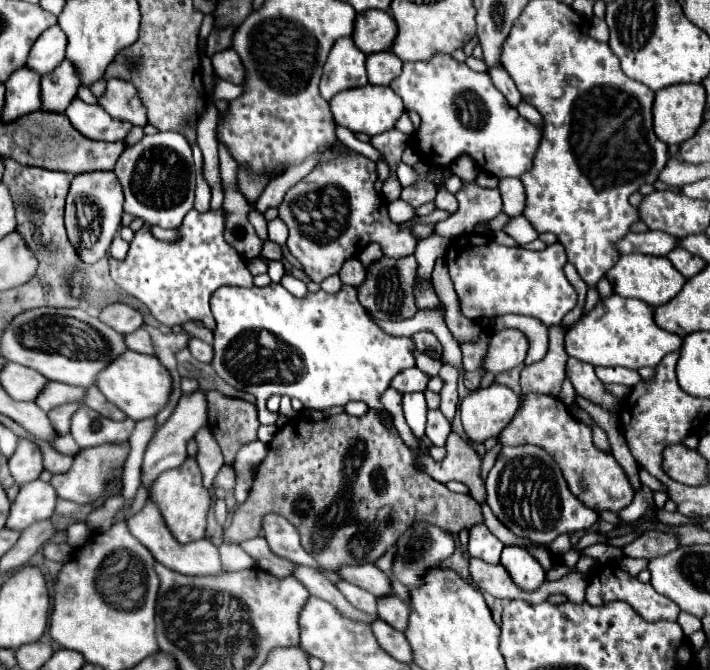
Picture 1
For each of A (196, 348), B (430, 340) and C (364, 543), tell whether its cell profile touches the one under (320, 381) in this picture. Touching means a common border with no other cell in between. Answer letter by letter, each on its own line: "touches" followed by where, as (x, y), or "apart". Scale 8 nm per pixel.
A: touches (212, 353)
B: touches (413, 342)
C: touches (377, 413)

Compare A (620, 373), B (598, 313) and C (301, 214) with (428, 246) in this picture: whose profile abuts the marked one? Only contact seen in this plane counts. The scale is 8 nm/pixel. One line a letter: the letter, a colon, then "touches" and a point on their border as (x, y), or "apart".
A: apart
B: apart
C: touches (416, 246)

